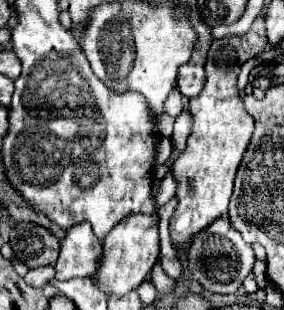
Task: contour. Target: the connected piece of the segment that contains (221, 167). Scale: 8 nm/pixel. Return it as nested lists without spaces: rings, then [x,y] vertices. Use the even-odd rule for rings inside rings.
[[[258,16],[246,34],[232,34],[214,40],[208,50],[206,84],[202,92],[190,98],[190,110],[194,118],[192,134],[186,140],[184,152],[172,164],[176,178],[176,210],[170,218],[170,236],[176,248],[188,248],[190,238],[206,228],[214,218],[228,212],[228,200],[232,196],[234,176],[240,160],[248,148],[254,132],[254,118],[244,110],[240,90],[236,86],[240,66],[268,48],[264,18]]]

